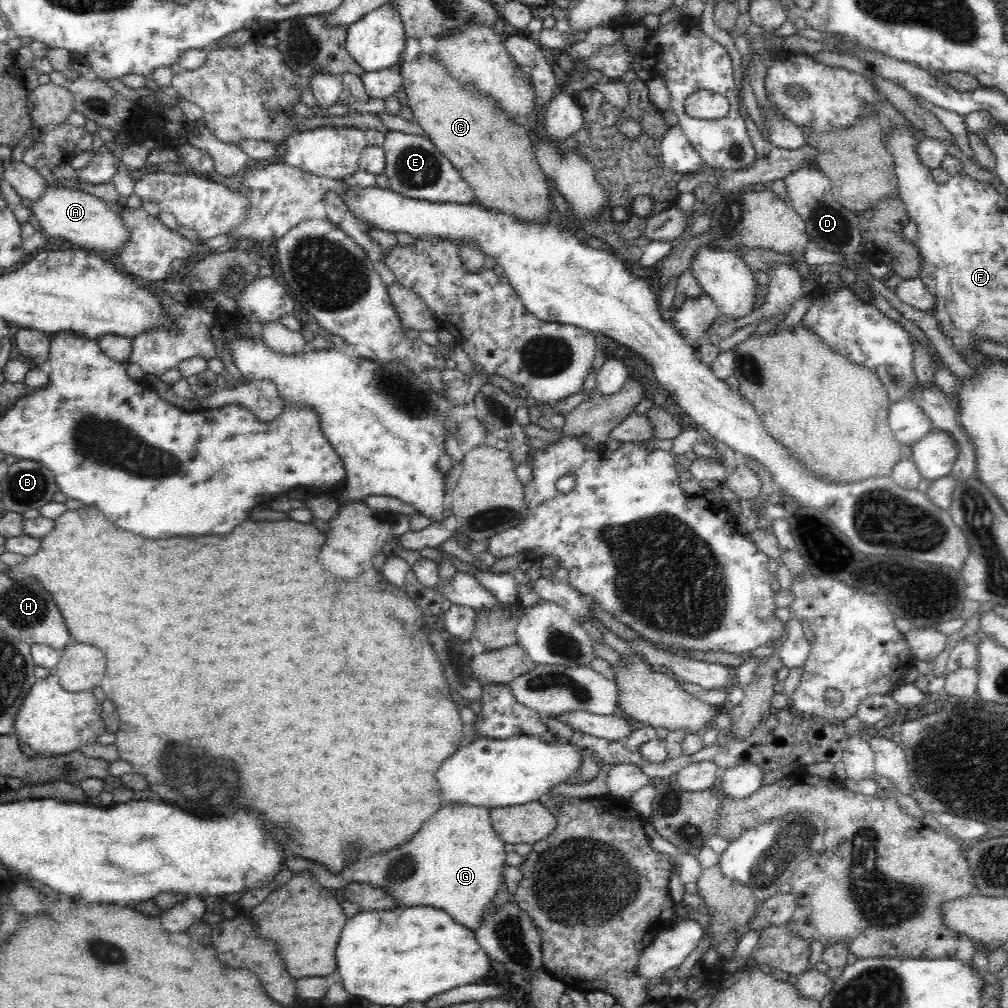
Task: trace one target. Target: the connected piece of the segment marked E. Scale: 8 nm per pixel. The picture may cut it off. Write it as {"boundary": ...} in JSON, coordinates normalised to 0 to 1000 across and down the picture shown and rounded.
{"boundary":[[[388,130],[383,134],[379,147],[381,148],[381,152],[383,152],[383,167],[381,172],[386,178],[389,189],[407,197],[422,198],[429,202],[464,202],[468,198],[468,195],[470,195],[468,188],[460,181],[455,171],[438,155],[428,140],[421,140],[419,135]]]}

